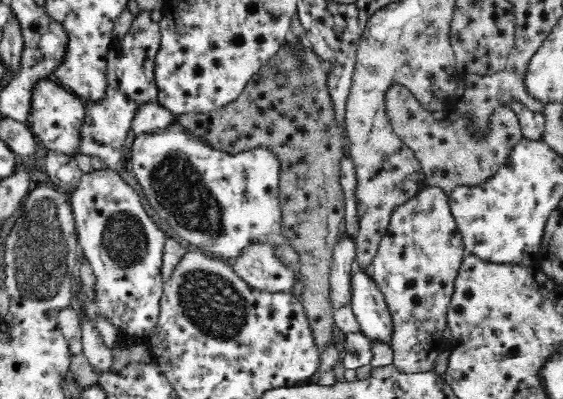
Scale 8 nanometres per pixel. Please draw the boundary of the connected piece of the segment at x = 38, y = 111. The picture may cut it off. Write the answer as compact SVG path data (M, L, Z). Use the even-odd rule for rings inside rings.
M42 78L32 92L32 110L27 125L41 139L44 146L61 156L74 157L81 145L81 130L85 121L86 105L78 96L50 78Z

